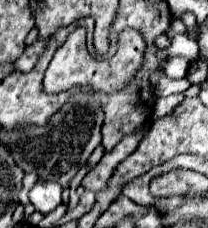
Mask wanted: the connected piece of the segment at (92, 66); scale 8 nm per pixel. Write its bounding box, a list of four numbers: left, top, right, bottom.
[43,28,147,96]

